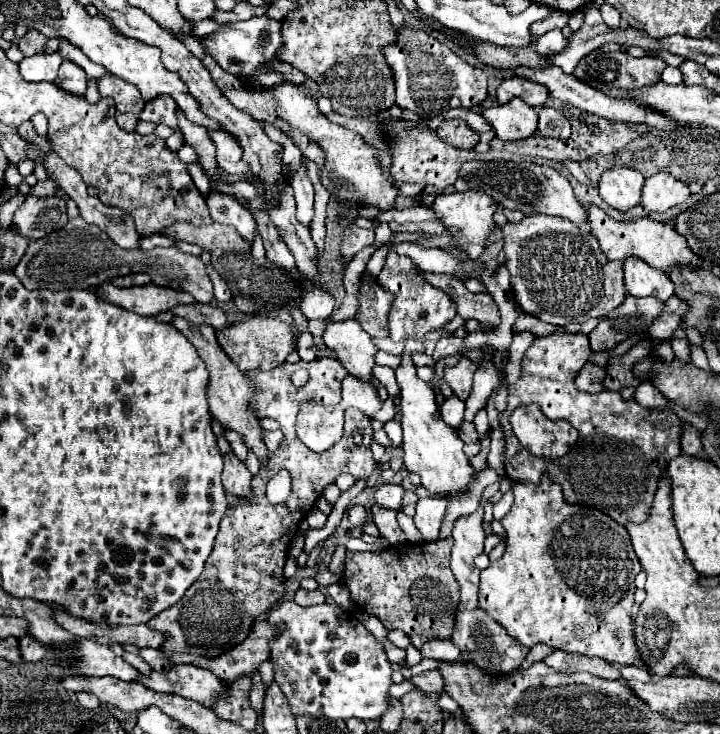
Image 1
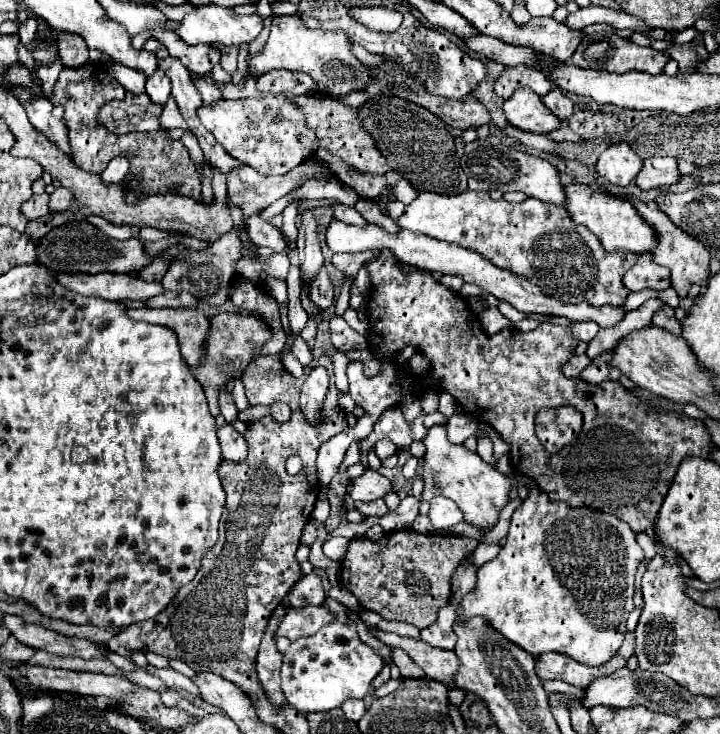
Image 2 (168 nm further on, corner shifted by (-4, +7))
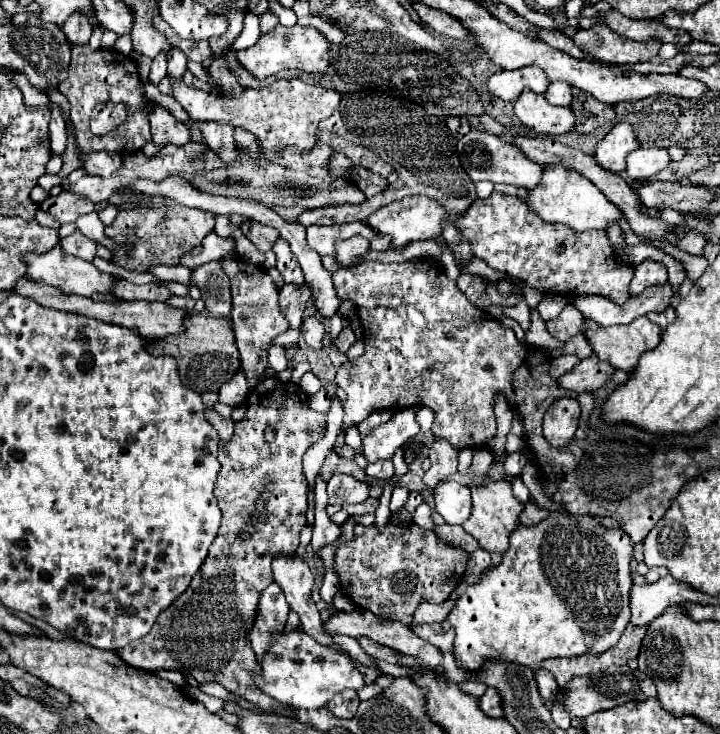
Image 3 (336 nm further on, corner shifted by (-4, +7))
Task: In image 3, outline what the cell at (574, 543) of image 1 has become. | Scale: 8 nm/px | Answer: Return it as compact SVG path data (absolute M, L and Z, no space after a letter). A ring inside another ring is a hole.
M550 511L548 519L538 525L518 525L510 535L510 547L500 565L486 569L480 581L466 589L442 621L444 629L454 627L454 655L458 665L476 671L486 659L504 659L536 669L552 657L600 655L612 649L630 621L632 553L634 543L622 529L606 527L592 515Z

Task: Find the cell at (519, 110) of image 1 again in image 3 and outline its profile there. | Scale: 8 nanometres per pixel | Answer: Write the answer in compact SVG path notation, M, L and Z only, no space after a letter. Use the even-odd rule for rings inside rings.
M524 89L514 103L514 113L520 123L540 135L560 135L574 127L574 113L568 107L550 105L544 95Z

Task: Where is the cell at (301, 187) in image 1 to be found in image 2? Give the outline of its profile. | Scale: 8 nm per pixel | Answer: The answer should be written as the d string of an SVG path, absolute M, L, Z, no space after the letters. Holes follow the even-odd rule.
M312 211L300 213L302 217L302 227L298 235L298 251L300 251L300 265L302 265L302 277L304 283L312 285L312 279L316 277L318 269L322 267L322 251L320 251L320 241L316 237L318 229L318 219L312 215Z

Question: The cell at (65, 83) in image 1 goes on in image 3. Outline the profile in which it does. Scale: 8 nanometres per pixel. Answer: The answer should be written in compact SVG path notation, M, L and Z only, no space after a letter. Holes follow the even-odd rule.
M74 13L66 19L66 23L62 25L62 31L66 33L66 39L70 41L70 45L86 45L92 35L92 25L88 23L86 17Z

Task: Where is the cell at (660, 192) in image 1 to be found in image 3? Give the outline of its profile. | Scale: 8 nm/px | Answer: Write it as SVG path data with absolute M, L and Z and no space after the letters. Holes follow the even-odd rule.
M636 149L626 159L626 173L632 181L648 181L668 167L670 155L666 149Z

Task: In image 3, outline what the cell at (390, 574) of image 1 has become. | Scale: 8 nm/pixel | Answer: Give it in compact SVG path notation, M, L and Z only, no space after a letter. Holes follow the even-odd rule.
M388 523L382 531L374 529L372 525L368 527L360 525L354 529L354 539L336 549L334 569L340 577L342 593L346 593L358 607L368 609L376 617L382 617L386 621L400 621L404 625L410 625L418 599L424 597L428 603L444 603L450 597L450 593L454 591L454 587L462 577L462 571L456 565L466 565L468 557L470 557L468 551L442 543L434 535L434 531L420 529L416 523L410 523L408 527Z

